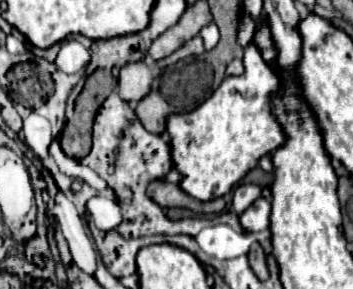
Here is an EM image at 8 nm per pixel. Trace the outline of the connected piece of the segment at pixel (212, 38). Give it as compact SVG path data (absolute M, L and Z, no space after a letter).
M210 22L208 26L202 28L200 36L204 38L204 46L206 46L206 50L212 50L212 48L218 44L218 38L220 38L220 34L218 34L218 26L216 26L214 22Z

